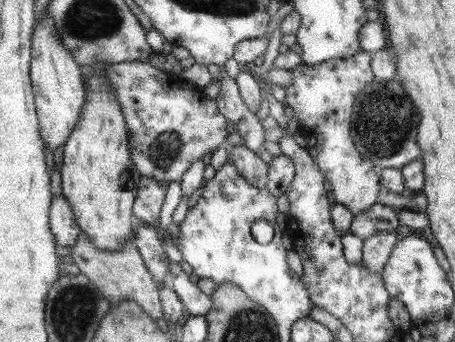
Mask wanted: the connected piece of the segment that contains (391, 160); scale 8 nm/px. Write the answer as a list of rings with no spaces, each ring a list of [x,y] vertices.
[[[396,79],[391,80],[373,80],[357,94],[356,104],[352,114],[352,139],[361,156],[370,160],[376,169],[380,168],[401,168],[407,166],[409,162],[420,158],[423,151],[419,145],[419,136],[417,136],[417,126],[419,126],[419,112],[409,100],[407,92],[403,90],[401,84],[397,84]]]

